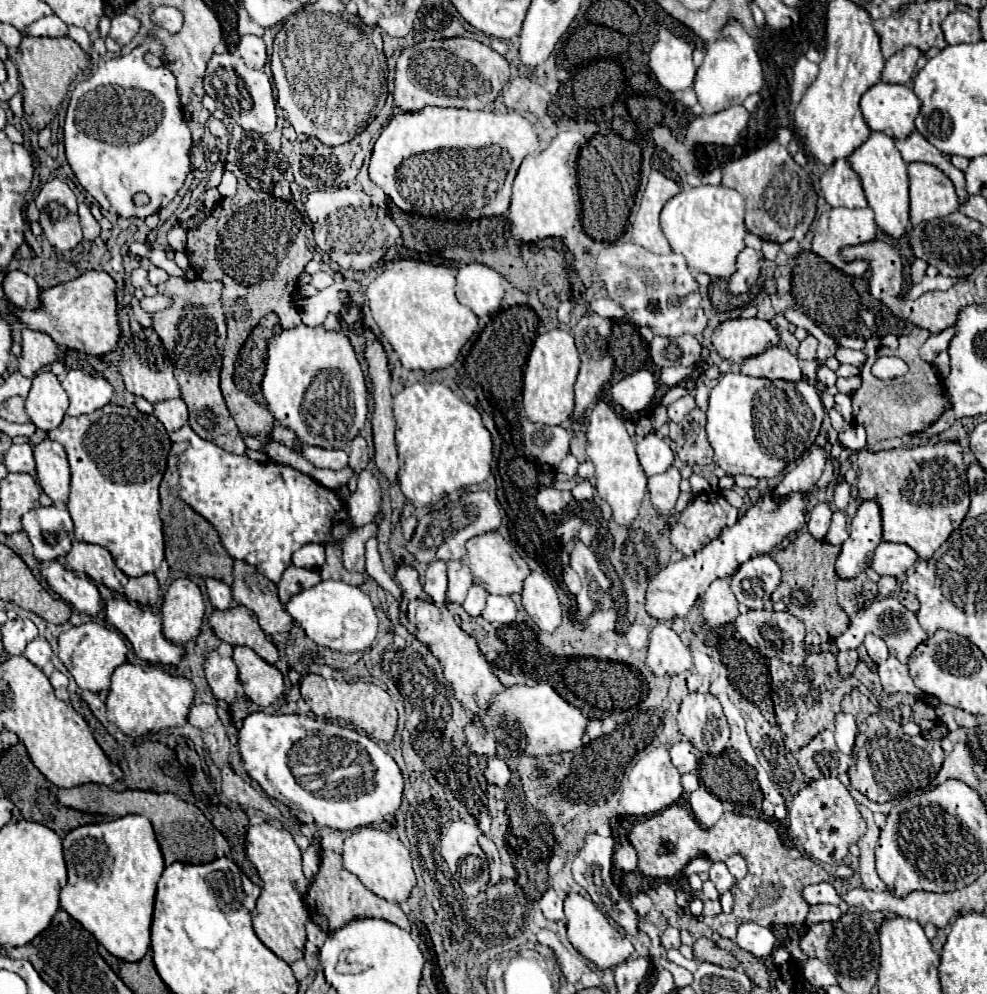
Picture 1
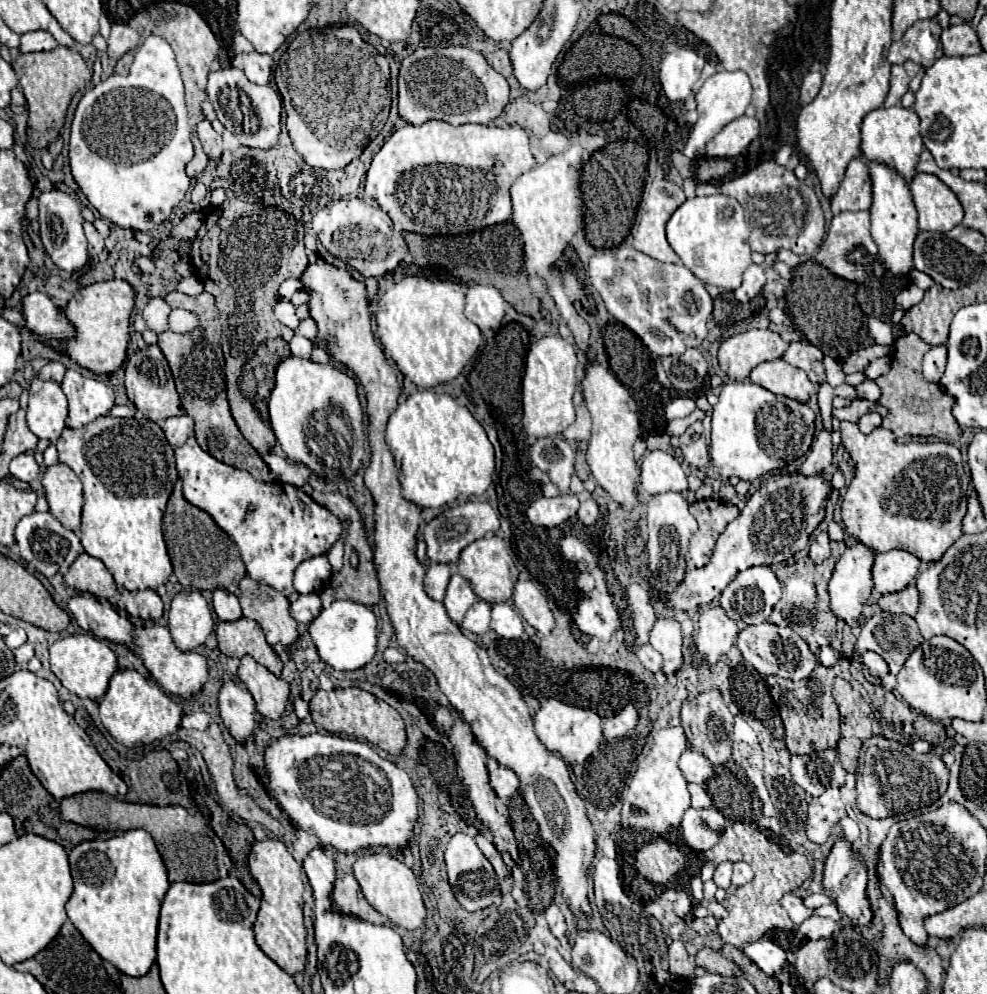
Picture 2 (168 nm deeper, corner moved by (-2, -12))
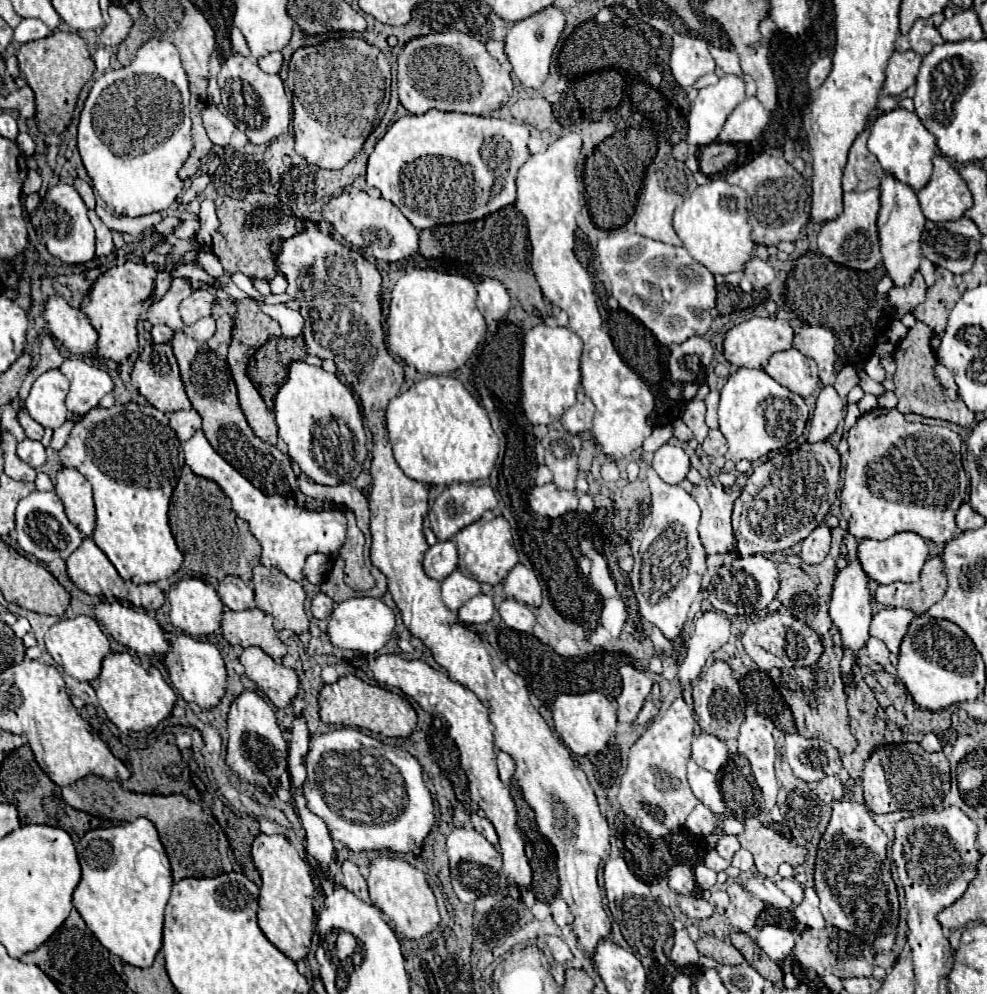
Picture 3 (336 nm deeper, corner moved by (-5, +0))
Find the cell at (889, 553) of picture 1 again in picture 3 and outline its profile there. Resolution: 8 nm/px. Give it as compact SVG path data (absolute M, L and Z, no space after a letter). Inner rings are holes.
M899 532L887 540L861 540L857 558L863 570L869 574L871 580L879 584L893 584L893 582L915 582L919 572L927 560L927 544L919 534L913 532Z

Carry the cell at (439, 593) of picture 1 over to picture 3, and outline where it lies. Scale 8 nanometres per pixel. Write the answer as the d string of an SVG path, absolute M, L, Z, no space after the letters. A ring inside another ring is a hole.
M453 540L437 542L435 546L431 546L425 554L423 568L429 578L439 580L439 582L445 580L457 568L457 548Z

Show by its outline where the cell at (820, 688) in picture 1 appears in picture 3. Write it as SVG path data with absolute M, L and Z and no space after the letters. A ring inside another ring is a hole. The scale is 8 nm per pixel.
M833 646L823 652L823 656L807 668L773 668L769 672L771 680L783 694L785 702L789 704L797 732L805 738L821 738L831 742L841 754L851 754L857 746L857 740L849 732L849 718L845 708L845 692L841 682L841 658L843 646Z

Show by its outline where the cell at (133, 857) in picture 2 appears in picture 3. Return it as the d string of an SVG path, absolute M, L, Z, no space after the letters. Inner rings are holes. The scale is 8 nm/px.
M137 818L129 824L89 830L77 844L77 858L83 876L73 892L73 906L79 910L89 930L111 954L119 956L123 962L139 968L151 966L155 954L161 950L163 912L173 886L171 864L155 826L147 818Z

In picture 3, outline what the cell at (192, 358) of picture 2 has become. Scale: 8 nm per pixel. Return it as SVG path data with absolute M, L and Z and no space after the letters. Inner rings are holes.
M219 302L213 304L213 318L217 322L217 332L207 342L197 342L195 338L189 338L185 332L175 332L171 338L171 346L175 352L175 358L181 368L181 380L185 384L185 392L193 404L193 408L203 418L203 432L209 444L245 478L249 478L257 488L261 488L265 494L293 494L291 484L295 484L297 476L291 470L289 456L277 450L275 446L259 440L249 424L245 422L245 416L239 408L235 382L229 372L227 364L227 348L231 344L231 328L233 320L231 316L221 308Z

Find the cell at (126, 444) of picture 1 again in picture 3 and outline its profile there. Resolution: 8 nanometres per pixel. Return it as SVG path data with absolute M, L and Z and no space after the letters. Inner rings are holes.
M137 402L89 410L59 450L63 466L79 470L93 486L97 520L91 538L123 580L157 582L173 576L183 562L167 518L173 488L185 466L181 450L169 418L151 404Z

